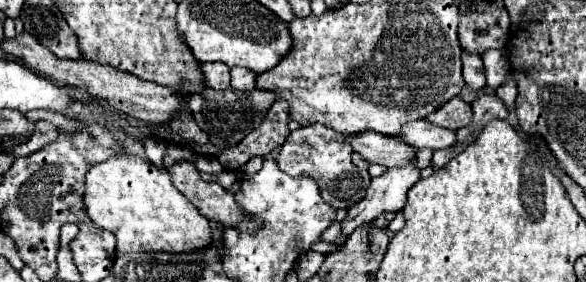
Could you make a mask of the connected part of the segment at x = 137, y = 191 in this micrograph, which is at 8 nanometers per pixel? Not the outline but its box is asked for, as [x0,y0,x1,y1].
[85,156,211,254]

